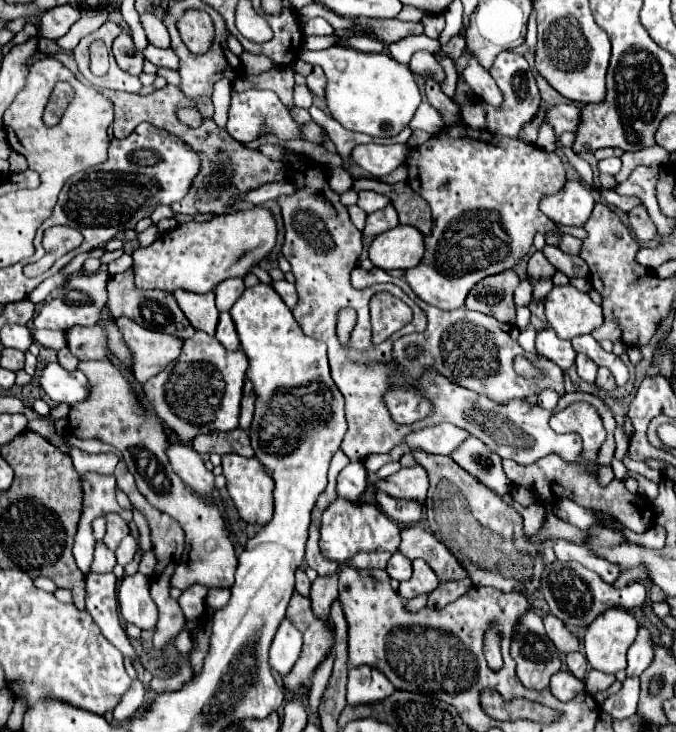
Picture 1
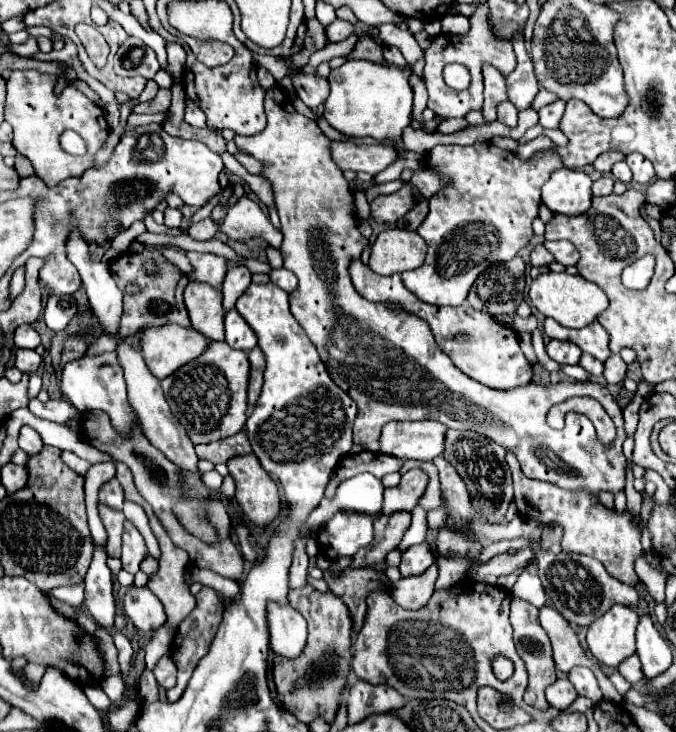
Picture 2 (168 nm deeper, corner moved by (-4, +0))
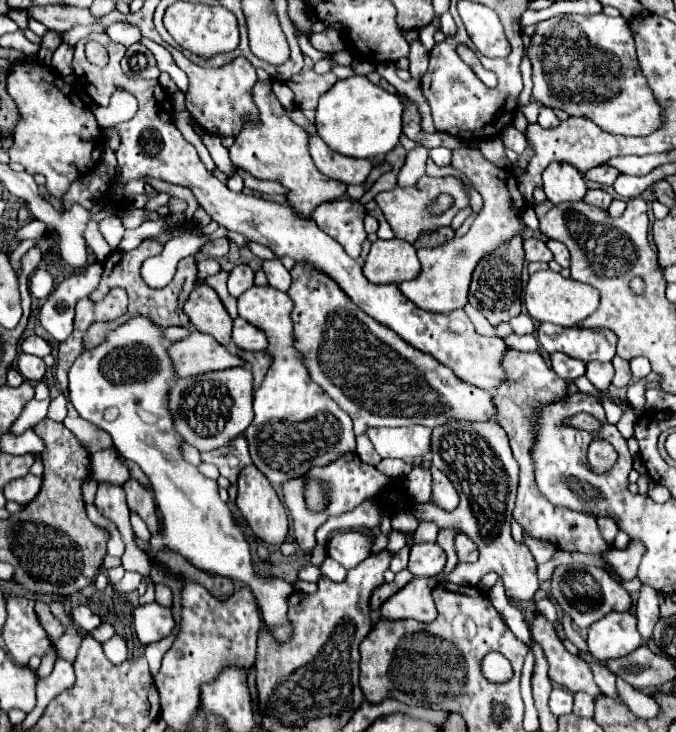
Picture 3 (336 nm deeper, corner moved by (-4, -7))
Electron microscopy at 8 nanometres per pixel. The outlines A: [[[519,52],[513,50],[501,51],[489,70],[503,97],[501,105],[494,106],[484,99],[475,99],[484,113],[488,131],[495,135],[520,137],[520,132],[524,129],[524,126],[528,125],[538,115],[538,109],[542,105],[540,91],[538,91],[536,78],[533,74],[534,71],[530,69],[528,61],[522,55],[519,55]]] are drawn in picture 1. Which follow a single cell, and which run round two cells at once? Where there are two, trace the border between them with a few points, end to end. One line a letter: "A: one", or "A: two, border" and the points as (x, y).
A: one

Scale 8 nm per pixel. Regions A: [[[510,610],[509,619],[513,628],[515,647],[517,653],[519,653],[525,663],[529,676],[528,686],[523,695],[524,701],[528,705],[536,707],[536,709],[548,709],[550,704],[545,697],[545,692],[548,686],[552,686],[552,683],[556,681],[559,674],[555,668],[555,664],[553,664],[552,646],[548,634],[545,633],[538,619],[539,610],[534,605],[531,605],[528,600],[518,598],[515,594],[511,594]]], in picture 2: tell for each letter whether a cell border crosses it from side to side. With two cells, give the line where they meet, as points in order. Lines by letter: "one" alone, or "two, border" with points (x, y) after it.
A: one

